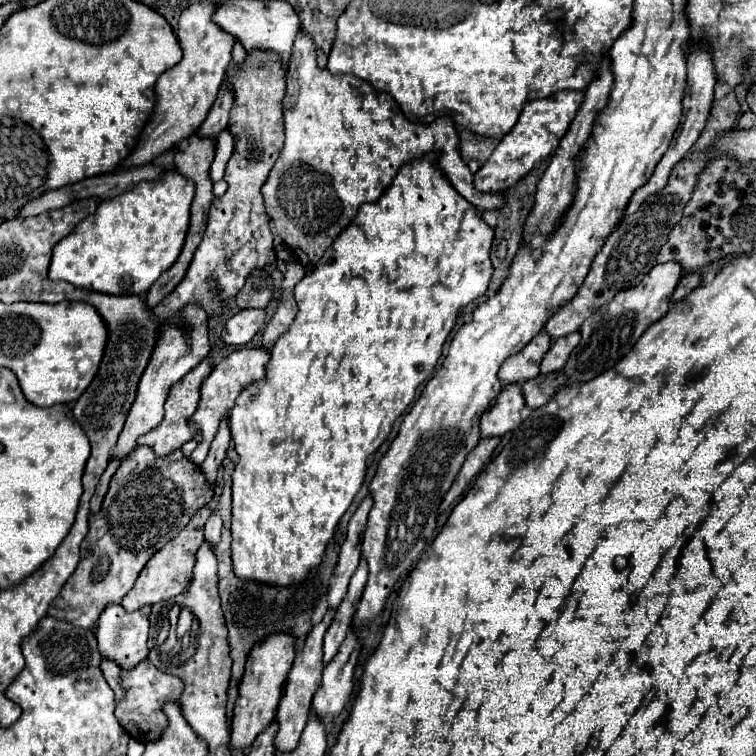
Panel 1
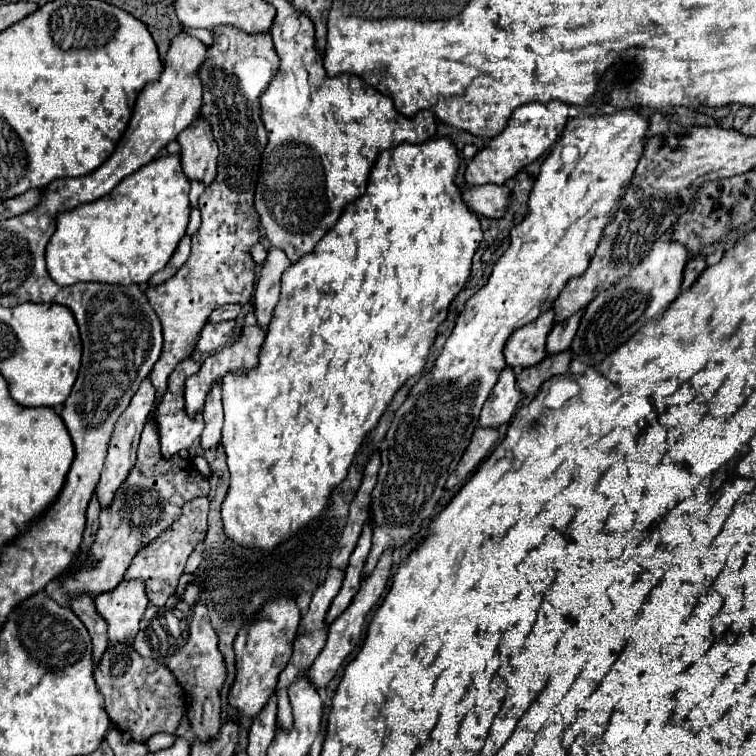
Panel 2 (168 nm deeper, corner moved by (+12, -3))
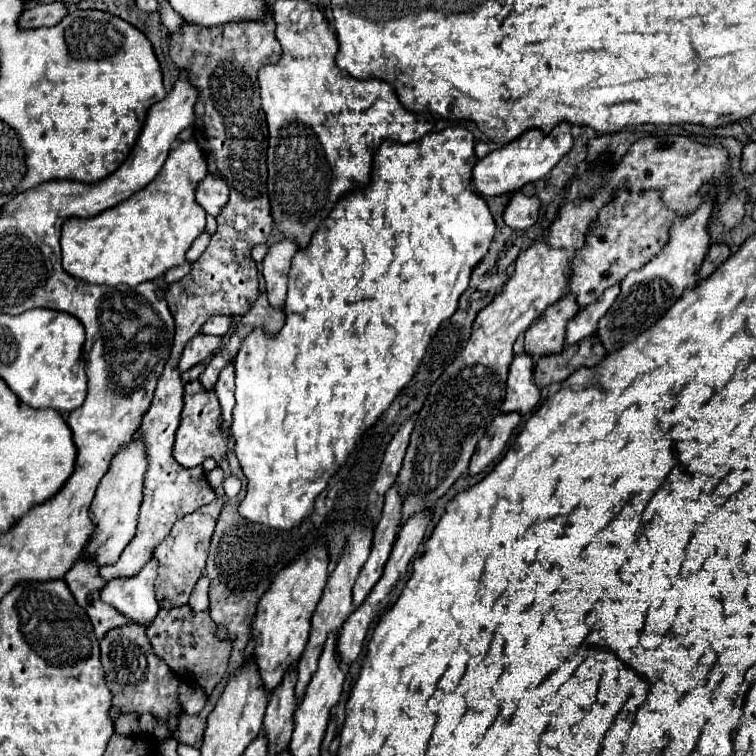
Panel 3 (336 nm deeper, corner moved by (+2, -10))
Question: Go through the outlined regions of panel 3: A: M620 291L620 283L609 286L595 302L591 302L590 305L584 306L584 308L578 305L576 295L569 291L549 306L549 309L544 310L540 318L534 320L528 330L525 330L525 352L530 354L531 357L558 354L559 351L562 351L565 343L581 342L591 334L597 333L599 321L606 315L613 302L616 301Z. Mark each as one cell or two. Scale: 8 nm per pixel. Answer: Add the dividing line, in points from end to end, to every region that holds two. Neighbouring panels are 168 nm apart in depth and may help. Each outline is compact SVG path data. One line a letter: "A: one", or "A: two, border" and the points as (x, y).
A: two, border (581, 308), (567, 322), (565, 342)

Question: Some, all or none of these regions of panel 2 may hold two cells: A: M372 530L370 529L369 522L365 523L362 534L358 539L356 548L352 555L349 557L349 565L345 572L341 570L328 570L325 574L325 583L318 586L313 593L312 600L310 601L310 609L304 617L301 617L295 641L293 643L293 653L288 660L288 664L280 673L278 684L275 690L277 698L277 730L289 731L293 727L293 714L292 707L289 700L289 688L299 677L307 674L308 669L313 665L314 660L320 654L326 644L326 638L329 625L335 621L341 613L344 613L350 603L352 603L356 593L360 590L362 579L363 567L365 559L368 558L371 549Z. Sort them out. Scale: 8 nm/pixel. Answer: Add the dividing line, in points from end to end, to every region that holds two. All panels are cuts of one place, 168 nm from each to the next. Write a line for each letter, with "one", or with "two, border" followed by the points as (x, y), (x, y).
A: two, border (345, 572), (339, 590), (333, 597), (324, 617), (324, 624), (327, 628)

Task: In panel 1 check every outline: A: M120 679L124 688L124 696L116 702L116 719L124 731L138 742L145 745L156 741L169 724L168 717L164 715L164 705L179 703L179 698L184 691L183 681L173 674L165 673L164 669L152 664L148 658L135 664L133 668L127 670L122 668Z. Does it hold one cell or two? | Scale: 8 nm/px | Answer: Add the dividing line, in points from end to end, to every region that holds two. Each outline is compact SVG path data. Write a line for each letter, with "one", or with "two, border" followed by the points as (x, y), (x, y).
A: one

